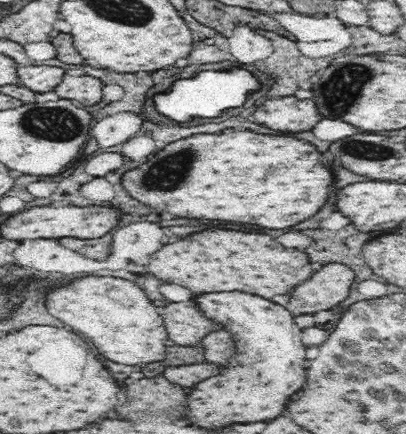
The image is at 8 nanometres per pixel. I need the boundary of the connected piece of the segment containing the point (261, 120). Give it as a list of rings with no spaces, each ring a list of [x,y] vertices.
[[[295,97],[269,99],[253,115],[255,115],[255,123],[285,133],[309,131],[317,121],[323,119],[311,99],[299,101]]]

